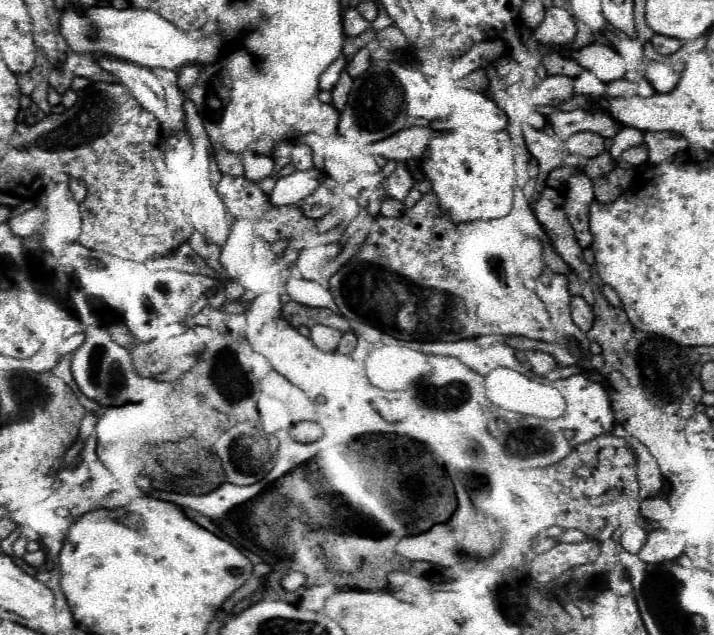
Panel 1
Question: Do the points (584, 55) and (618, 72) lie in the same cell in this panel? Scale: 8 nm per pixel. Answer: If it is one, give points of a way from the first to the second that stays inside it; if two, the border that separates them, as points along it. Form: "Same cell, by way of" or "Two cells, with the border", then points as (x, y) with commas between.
Same cell, by way of (601, 60)

